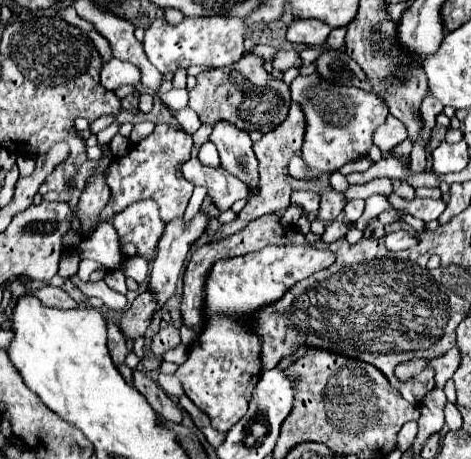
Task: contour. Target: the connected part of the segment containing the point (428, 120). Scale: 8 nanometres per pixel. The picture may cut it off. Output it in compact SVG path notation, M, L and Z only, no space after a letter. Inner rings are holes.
M427 96L427 98L423 100L423 104L421 104L421 120L427 124L425 130L433 130L435 118L437 118L437 114L441 114L441 112L443 112L443 104L441 104L441 102L435 102L435 98L431 98L431 96Z

